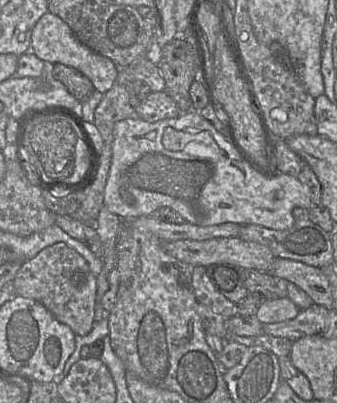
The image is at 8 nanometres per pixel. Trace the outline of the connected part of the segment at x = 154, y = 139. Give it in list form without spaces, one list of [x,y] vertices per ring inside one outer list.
[[[191,110],[189,112],[182,112],[175,118],[162,119],[156,122],[147,122],[134,115],[115,123],[113,128],[112,159],[104,191],[103,207],[118,215],[121,219],[136,219],[143,216],[151,216],[160,207],[169,207],[179,213],[185,219],[185,222],[194,225],[212,226],[232,222],[239,225],[255,224],[269,229],[284,230],[292,227],[295,223],[293,216],[294,208],[301,207],[310,210],[313,204],[308,188],[295,176],[278,172],[274,177],[265,177],[256,172],[239,157],[232,145],[208,120],[199,114],[199,111]]]

